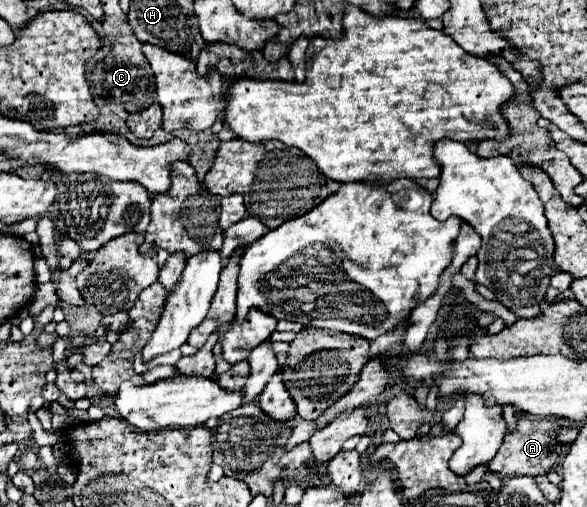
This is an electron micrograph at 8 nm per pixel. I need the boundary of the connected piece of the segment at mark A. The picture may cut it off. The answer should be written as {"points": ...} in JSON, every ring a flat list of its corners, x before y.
{"points":[[519,416,517,424,519,428,515,432,507,432,507,440,503,440,503,448,499,448,495,460,491,460,489,470,499,474,501,478,547,474,565,452,565,446,553,440,561,428,557,426,557,422,537,420,537,418,527,418,527,416]]}

